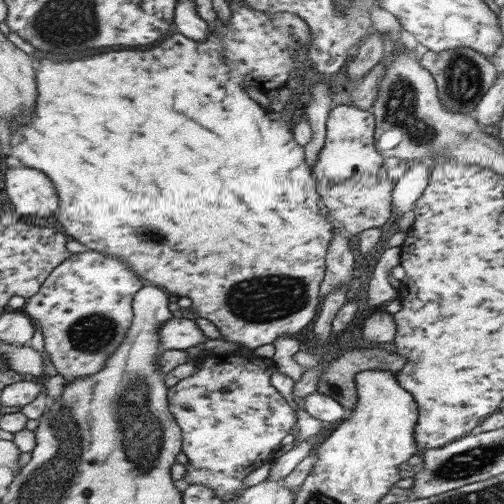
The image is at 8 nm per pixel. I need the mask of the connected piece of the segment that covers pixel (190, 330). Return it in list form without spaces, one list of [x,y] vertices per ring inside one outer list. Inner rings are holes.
[[[173,318],[160,328],[160,354],[168,350],[187,350],[208,340],[195,320]]]

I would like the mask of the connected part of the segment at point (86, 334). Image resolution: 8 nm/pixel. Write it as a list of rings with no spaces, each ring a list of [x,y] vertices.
[[[87,250],[81,254],[72,254],[54,273],[47,278],[42,289],[34,297],[28,299],[22,310],[42,330],[45,350],[50,355],[57,372],[67,382],[73,382],[83,376],[93,376],[99,372],[113,354],[123,344],[128,330],[135,318],[134,298],[143,287],[151,283],[139,278],[131,268],[125,266],[119,258],[111,258],[98,251]]]

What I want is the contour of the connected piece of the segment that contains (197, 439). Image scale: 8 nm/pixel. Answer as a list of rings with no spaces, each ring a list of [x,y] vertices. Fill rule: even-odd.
[[[235,356],[235,365],[234,366],[219,366],[218,359],[213,361],[212,363],[205,363],[203,365],[199,365],[198,371],[193,374],[193,377],[189,379],[184,379],[180,384],[173,386],[170,388],[168,393],[168,398],[170,401],[170,409],[171,412],[175,415],[175,420],[179,423],[179,426],[182,426],[182,433],[184,436],[184,454],[187,456],[187,468],[188,475],[182,479],[182,481],[189,483],[189,485],[195,483],[203,483],[207,486],[210,486],[226,503],[231,502],[233,498],[235,498],[235,492],[245,492],[241,488],[245,486],[245,478],[251,474],[251,472],[255,472],[257,468],[261,468],[263,464],[267,464],[269,462],[275,461],[275,452],[281,448],[281,444],[283,444],[283,438],[285,436],[289,436],[291,434],[291,430],[293,430],[293,426],[298,424],[298,413],[295,413],[295,410],[291,408],[291,404],[283,398],[283,395],[275,386],[272,384],[272,377],[275,372],[277,372],[277,366],[274,357],[266,358],[265,360],[254,359],[251,356],[243,356],[237,357]]]

